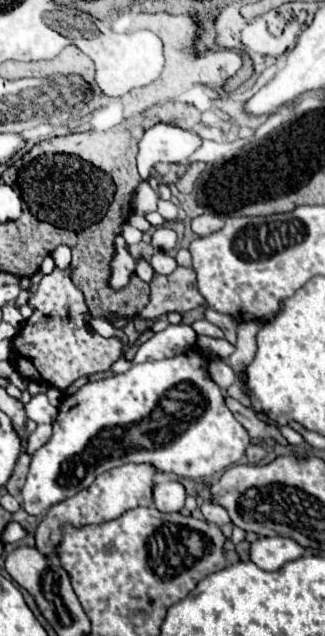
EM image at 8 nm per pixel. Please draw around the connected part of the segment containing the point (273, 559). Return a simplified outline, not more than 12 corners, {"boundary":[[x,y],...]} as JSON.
{"boundary":[[283,536],[251,544],[251,560],[277,570],[305,554],[305,548]]}

